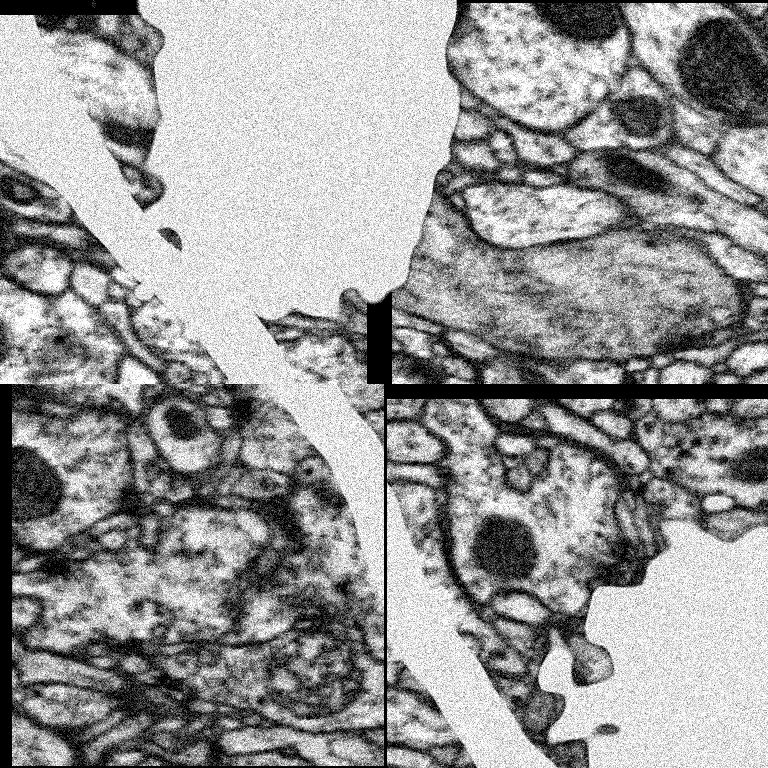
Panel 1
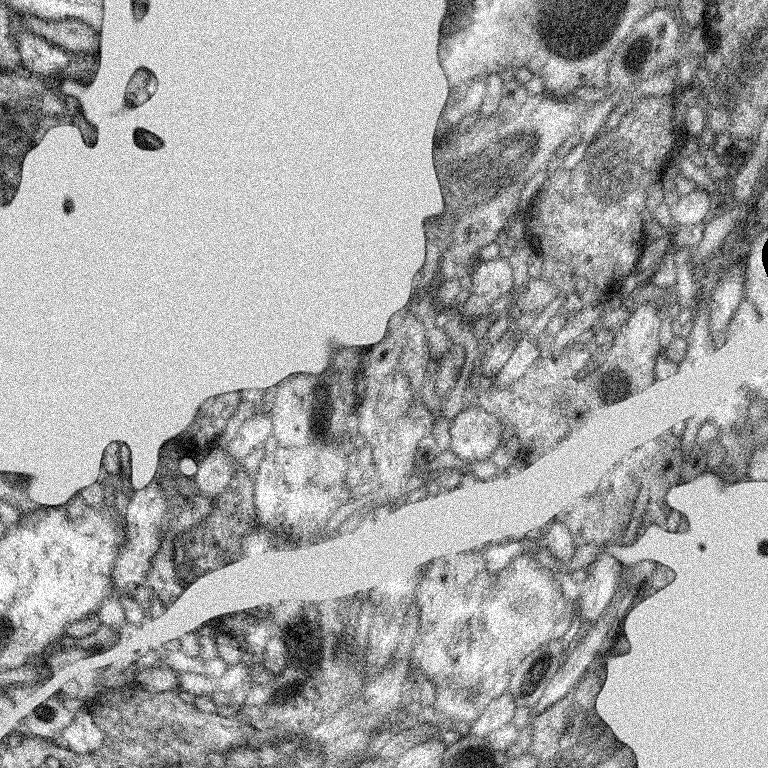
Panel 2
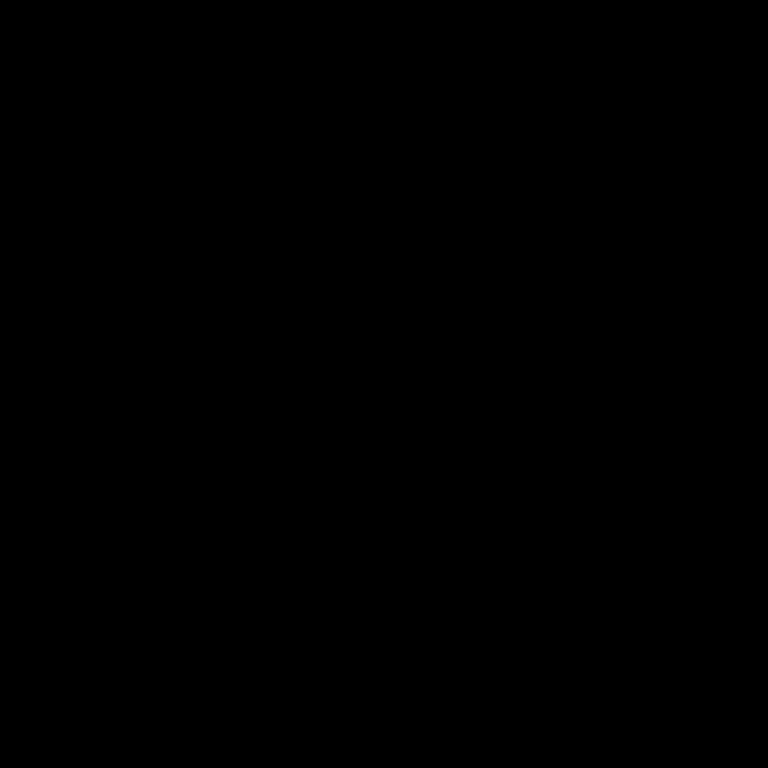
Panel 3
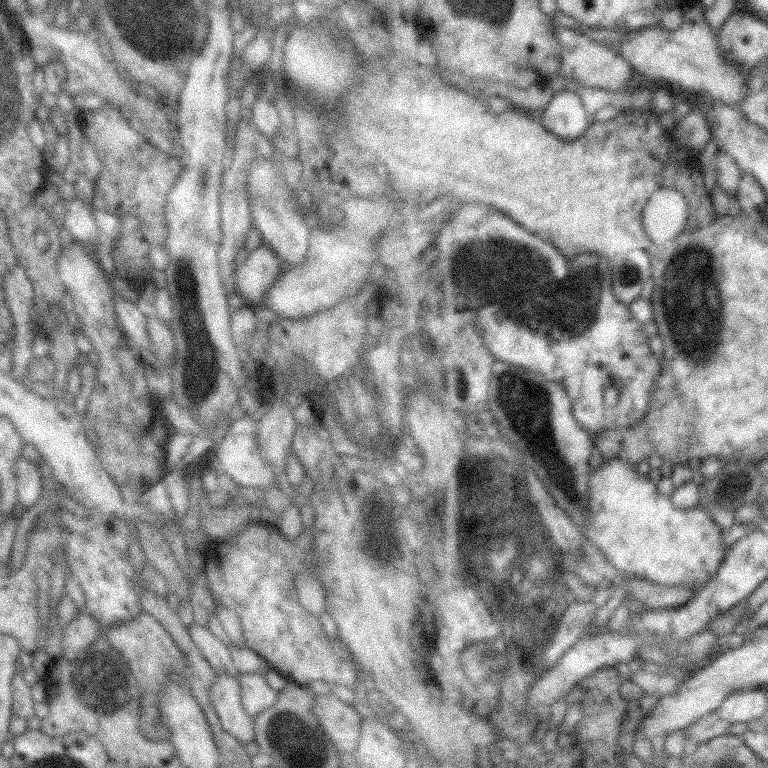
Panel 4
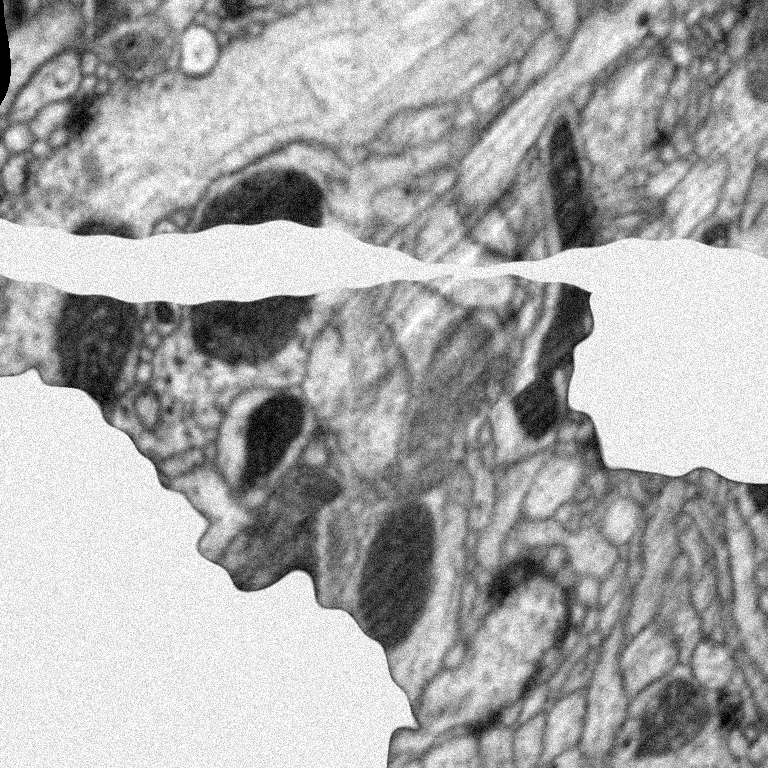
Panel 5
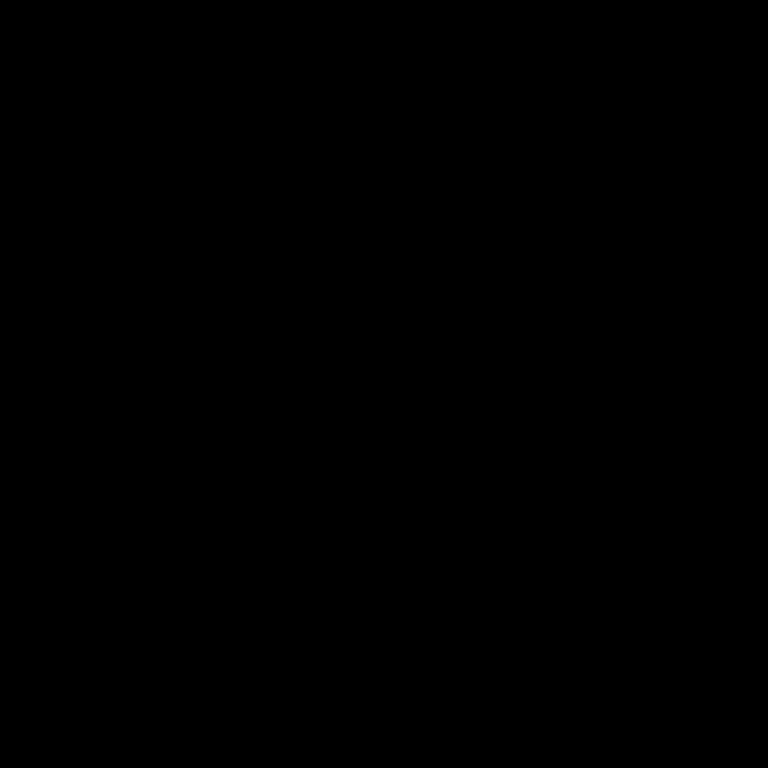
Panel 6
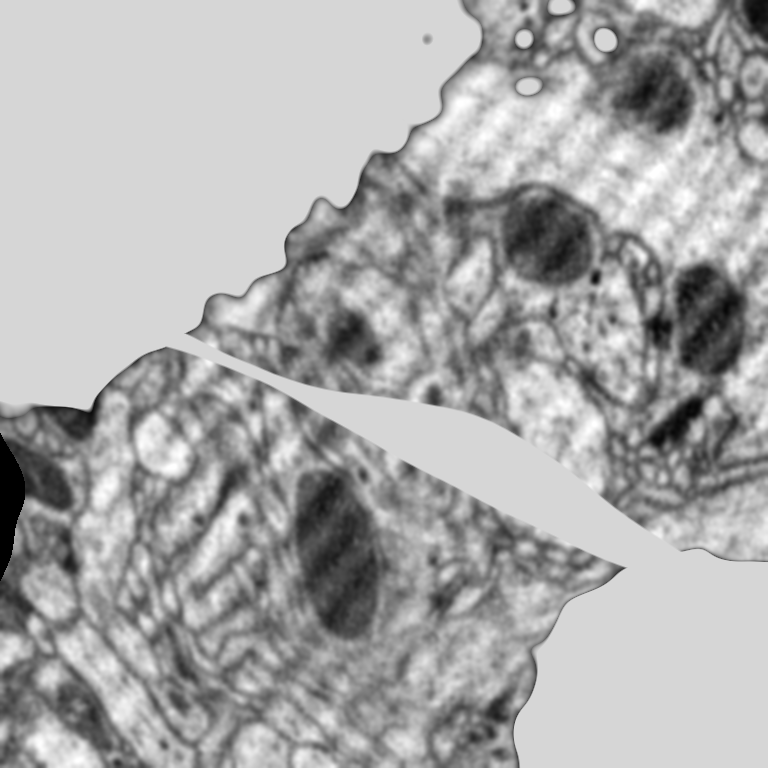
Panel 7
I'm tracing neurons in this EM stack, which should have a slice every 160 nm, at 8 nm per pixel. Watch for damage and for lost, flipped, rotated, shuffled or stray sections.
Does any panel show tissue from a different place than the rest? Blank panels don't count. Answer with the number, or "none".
1

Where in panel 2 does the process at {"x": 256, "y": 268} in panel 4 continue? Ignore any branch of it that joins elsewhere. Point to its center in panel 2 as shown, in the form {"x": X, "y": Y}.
{"x": 490, "y": 280}

